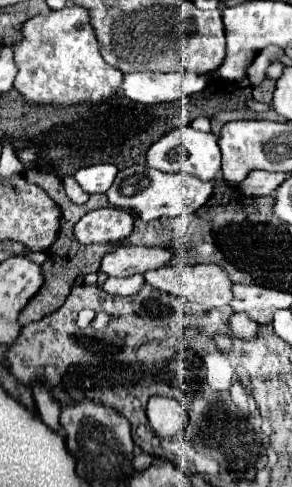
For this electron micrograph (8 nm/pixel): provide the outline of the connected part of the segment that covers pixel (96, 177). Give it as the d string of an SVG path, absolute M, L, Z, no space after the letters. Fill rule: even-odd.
M96 164L88 168L80 168L76 172L76 182L82 186L88 194L104 194L112 186L118 174L118 168L114 164Z

